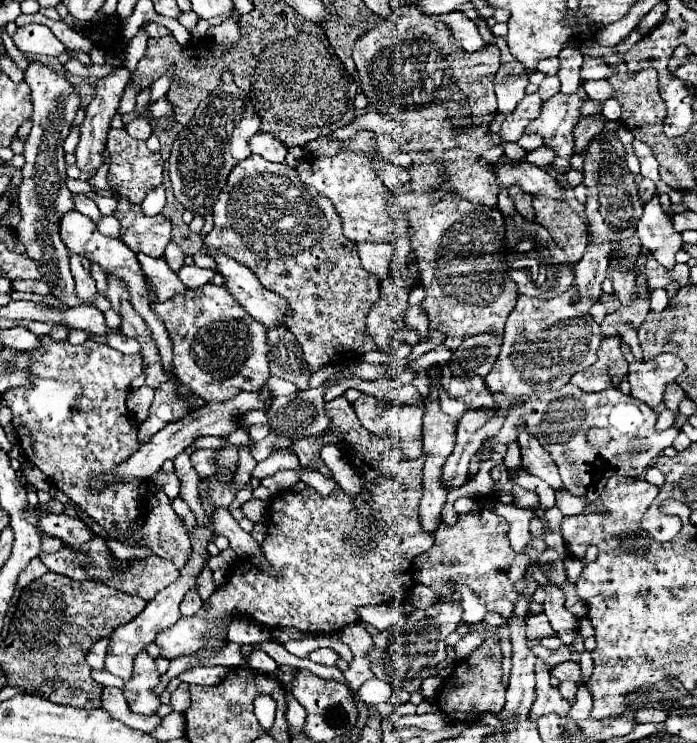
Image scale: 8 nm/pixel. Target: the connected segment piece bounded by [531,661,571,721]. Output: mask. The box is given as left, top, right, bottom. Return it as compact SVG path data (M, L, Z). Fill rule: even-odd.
M543 661L535 663L535 677L537 677L537 701L533 703L531 719L537 721L541 715L547 713L557 713L559 717L565 717L571 705L559 695L559 689L549 683L549 675L545 671Z

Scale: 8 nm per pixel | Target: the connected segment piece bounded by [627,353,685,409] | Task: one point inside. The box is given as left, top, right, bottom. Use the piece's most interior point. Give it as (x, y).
(648, 379)

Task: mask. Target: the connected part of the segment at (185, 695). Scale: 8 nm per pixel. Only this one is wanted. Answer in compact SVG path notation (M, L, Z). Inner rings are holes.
M181 683L181 685L177 687L177 691L171 693L171 703L169 703L169 707L171 707L173 711L179 711L179 713L185 713L185 711L187 711L187 707L189 707L189 685L187 685L187 683Z

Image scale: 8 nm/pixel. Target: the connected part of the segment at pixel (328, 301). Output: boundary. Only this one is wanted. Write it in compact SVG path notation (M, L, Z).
M251 155L243 159L231 173L213 205L213 231L203 239L201 253L221 251L255 273L261 285L287 299L293 315L287 327L303 347L309 371L315 373L323 365L351 365L369 351L377 351L373 337L367 333L367 313L379 299L379 281L363 269L357 245L341 231L341 217L327 197L321 197L311 185L305 185L297 171L285 163L269 163Z

